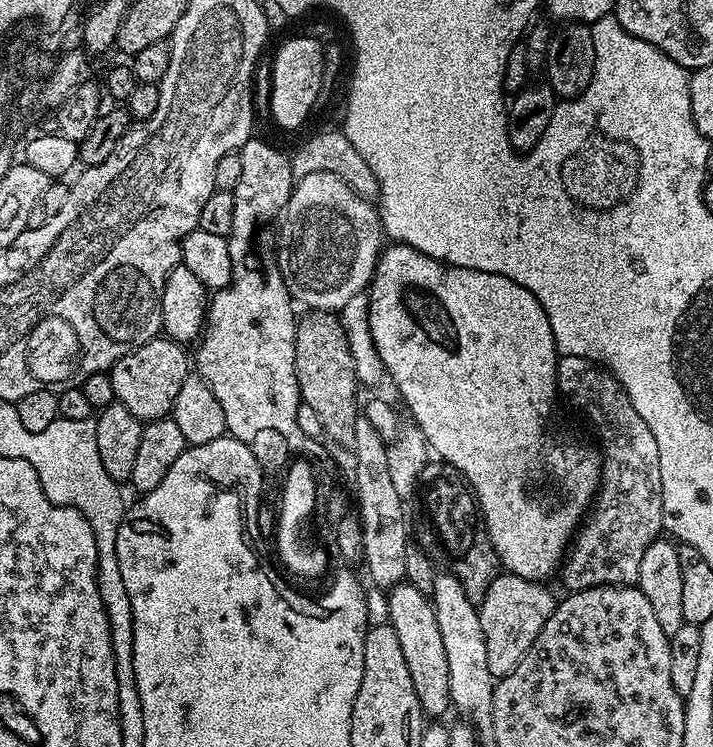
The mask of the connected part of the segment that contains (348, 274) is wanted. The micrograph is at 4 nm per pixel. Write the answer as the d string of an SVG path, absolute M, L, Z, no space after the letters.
M315 172L314 174L306 174L299 177L292 185L292 193L286 202L283 212L278 217L278 225L280 224L280 253L274 257L275 263L283 275L283 280L288 284L288 292L291 294L293 301L300 300L312 310L343 310L346 302L350 302L350 298L361 295L371 285L372 276L376 273L376 259L380 257L382 251L382 225L377 212L369 201L364 200L353 190L351 183L345 177L339 176L336 172Z

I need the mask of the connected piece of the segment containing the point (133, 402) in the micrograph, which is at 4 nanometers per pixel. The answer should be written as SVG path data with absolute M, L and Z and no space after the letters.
M155 338L117 361L110 369L110 375L119 404L126 406L126 410L142 422L165 419L174 406L174 398L178 398L178 390L182 390L182 382L190 375L190 356L184 352L187 351L183 344Z

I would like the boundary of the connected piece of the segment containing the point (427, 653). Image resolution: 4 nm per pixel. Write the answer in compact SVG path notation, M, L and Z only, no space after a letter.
M407 582L393 585L387 596L387 619L398 634L398 642L401 643L402 654L405 655L419 704L427 717L440 718L452 703L449 698L450 666L447 663L446 646L443 645L442 634L439 633L436 608L424 592Z

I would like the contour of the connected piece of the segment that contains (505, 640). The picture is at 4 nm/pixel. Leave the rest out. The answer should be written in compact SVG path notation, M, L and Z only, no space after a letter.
M498 574L494 582L488 584L488 589L484 592L484 601L478 605L480 609L480 621L482 622L482 634L486 637L486 666L490 670L493 678L499 678L510 674L518 662L534 646L538 634L542 634L542 626L550 618L550 614L557 606L557 597L552 597L552 592L539 580L527 580L521 576L511 574Z

